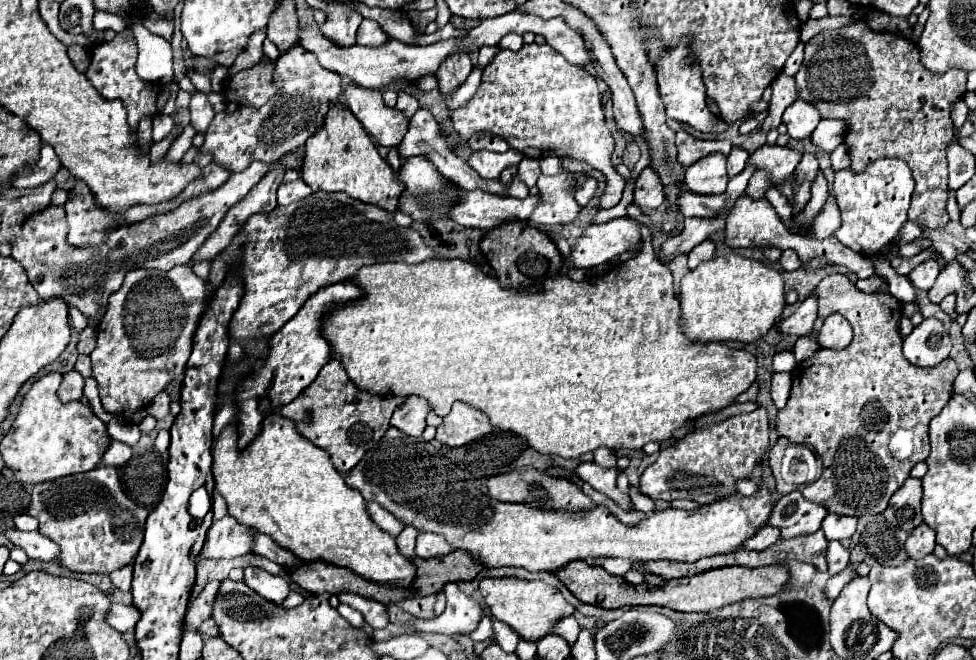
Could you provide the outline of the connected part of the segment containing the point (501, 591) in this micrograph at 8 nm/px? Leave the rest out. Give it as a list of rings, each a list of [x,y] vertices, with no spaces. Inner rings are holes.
[[[482,578],[480,594],[488,604],[490,616],[512,626],[522,638],[538,640],[550,634],[550,628],[556,620],[570,616],[574,606],[566,602],[566,598],[558,592],[558,588],[548,586],[542,580],[520,580],[520,578]]]

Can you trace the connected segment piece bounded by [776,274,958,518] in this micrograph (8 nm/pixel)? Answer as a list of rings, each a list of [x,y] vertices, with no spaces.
[[[830,274],[826,276],[818,286],[816,286],[816,296],[818,296],[818,317],[823,320],[830,315],[830,312],[838,312],[842,314],[854,328],[854,340],[850,342],[848,348],[844,350],[826,350],[826,348],[820,348],[812,358],[800,362],[794,370],[792,370],[792,392],[790,392],[790,398],[788,398],[788,404],[778,412],[776,416],[776,430],[780,436],[788,438],[790,442],[794,444],[802,444],[802,446],[808,446],[812,450],[816,450],[822,460],[824,460],[824,472],[822,476],[808,484],[802,494],[806,500],[810,502],[816,502],[816,504],[822,504],[828,512],[834,512],[834,514],[842,514],[842,516],[854,516],[854,518],[860,518],[860,516],[872,516],[872,514],[880,514],[886,510],[888,506],[888,500],[890,496],[908,480],[910,476],[910,470],[912,466],[916,466],[918,462],[926,460],[928,458],[928,452],[930,452],[930,442],[928,442],[928,424],[930,420],[948,404],[950,396],[952,396],[952,384],[954,384],[954,378],[958,374],[958,366],[952,358],[946,358],[942,360],[942,364],[934,366],[934,368],[918,368],[914,364],[910,364],[904,354],[902,354],[902,336],[900,336],[900,316],[902,316],[902,302],[896,300],[894,296],[890,294],[882,294],[882,292],[874,292],[874,294],[866,294],[866,292],[860,292],[850,280],[848,276],[844,274]]]

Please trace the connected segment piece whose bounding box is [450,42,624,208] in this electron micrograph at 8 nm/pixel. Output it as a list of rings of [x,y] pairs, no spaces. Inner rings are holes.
[[[524,44],[518,52],[512,50],[498,50],[498,54],[492,58],[492,62],[482,72],[482,84],[474,98],[458,108],[450,110],[450,120],[454,126],[454,132],[458,134],[460,142],[466,142],[476,132],[492,132],[508,142],[512,150],[522,152],[528,158],[546,158],[556,154],[558,158],[572,158],[572,160],[584,160],[596,170],[604,172],[606,187],[600,197],[600,208],[612,208],[620,202],[624,180],[622,176],[612,168],[610,156],[614,152],[614,138],[604,122],[602,106],[600,106],[600,92],[598,82],[594,76],[578,66],[568,66],[566,60],[558,60],[558,52],[548,44]]]

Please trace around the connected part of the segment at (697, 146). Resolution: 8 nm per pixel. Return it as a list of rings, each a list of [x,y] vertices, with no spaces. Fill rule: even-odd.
[[[678,130],[676,132],[676,148],[678,148],[678,162],[684,168],[688,168],[690,164],[704,158],[706,154],[712,154],[712,152],[730,154],[732,144],[726,140],[698,140],[698,138],[690,136],[686,130]]]

